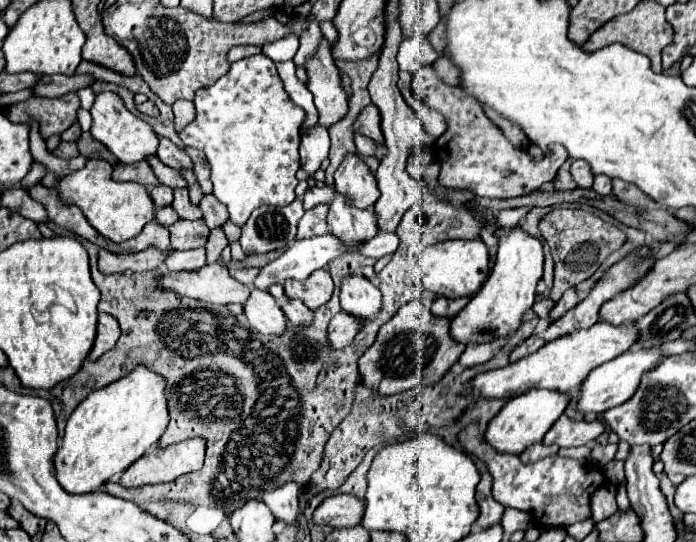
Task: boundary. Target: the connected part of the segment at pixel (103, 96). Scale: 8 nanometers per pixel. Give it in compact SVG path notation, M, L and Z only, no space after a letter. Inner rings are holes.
M103 91L95 95L95 103L91 107L91 117L93 117L93 125L91 125L91 135L101 141L121 163L137 163L143 161L147 155L153 155L157 151L157 135L151 129L149 123L145 123L143 119L139 119L137 115L133 115L123 99L113 93L113 91Z

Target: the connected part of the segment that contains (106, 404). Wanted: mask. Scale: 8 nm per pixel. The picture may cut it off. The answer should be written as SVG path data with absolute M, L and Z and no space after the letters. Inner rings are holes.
M139 365L127 375L123 375L121 379L91 391L87 399L83 399L79 407L75 407L73 415L69 417L63 435L63 445L55 455L55 471L61 487L65 487L65 491L69 493L97 491L101 483L109 481L117 473L125 471L139 457L143 457L145 451L161 439L163 431L169 425L169 407L167 407L165 389L167 389L167 379L161 373L155 373L149 367Z

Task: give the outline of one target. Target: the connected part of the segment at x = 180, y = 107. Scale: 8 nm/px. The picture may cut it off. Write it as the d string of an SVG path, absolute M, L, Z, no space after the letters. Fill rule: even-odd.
M179 99L173 103L173 113L175 113L175 131L179 133L185 125L189 125L195 119L195 105L193 101Z

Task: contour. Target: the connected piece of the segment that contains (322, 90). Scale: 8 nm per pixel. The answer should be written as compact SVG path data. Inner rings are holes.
M325 37L317 51L305 61L307 67L307 87L315 97L315 107L319 111L319 123L329 127L339 121L347 111L347 93L341 83L339 69L331 55L331 45Z

